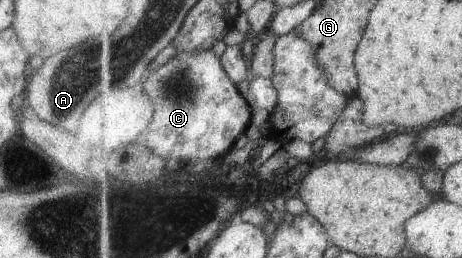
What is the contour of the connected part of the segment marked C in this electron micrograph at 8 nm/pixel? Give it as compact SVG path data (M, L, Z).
M212 49L204 50L197 55L191 55L189 52L175 54L165 65L147 75L142 89L154 100L156 110L148 128L138 136L137 143L142 149L154 152L166 160L174 158L196 162L226 154L230 146L234 146L238 136L242 132L245 133L252 122L251 103L238 92L236 83L232 82L232 78L224 70L221 58L218 58L218 54Z

